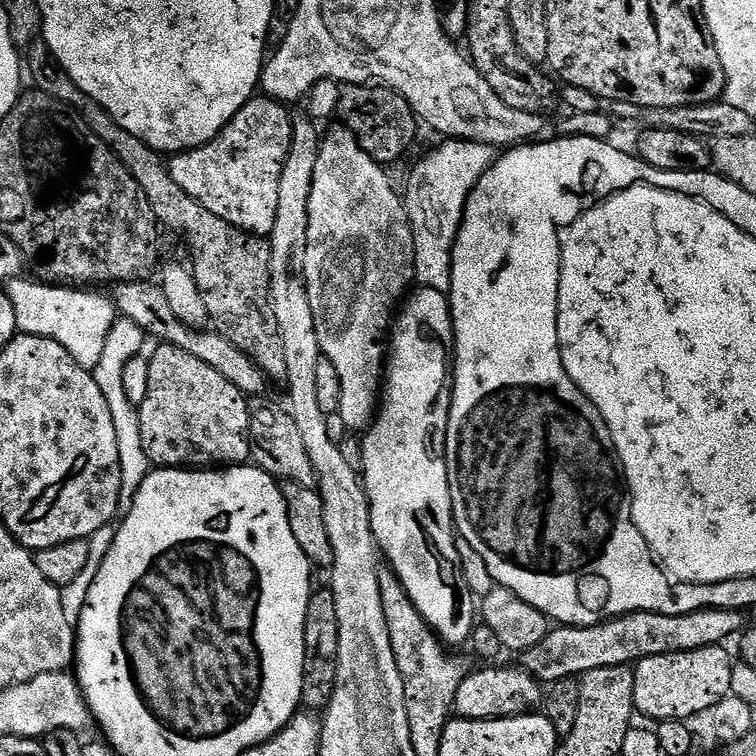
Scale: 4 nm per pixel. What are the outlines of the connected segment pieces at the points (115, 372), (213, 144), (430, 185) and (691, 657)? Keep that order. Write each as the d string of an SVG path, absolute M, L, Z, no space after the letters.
M117 318L110 334L106 338L106 347L102 350L102 358L98 358L98 366L94 370L98 390L106 398L106 406L110 406L110 415L114 417L114 431L118 434L118 462L122 466L122 494L118 502L118 513L121 517L134 510L134 498L146 482L150 465L146 458L146 450L142 450L142 430L140 429L140 413L137 405L126 398L126 389L122 382L122 374L126 371L126 364L145 351L146 337L144 331L134 322Z
M263 94L253 95L209 144L203 144L201 148L190 148L187 152L175 153L167 161L166 165L174 182L190 198L222 218L225 224L241 228L243 232L251 232L253 236L271 237L274 218L278 215L278 186L282 182L282 170L292 145L293 117L288 116L288 111L279 100L272 100Z
M449 139L442 143L415 166L402 199L414 234L415 283L447 295L452 287L452 250L464 220L465 204L481 176L496 163L498 150L473 140Z
M727 647L703 648L693 652L662 654L646 658L635 665L634 702L639 715L649 716L653 722L665 720L691 721L691 716L711 713L729 699L732 687L730 674L734 656Z

